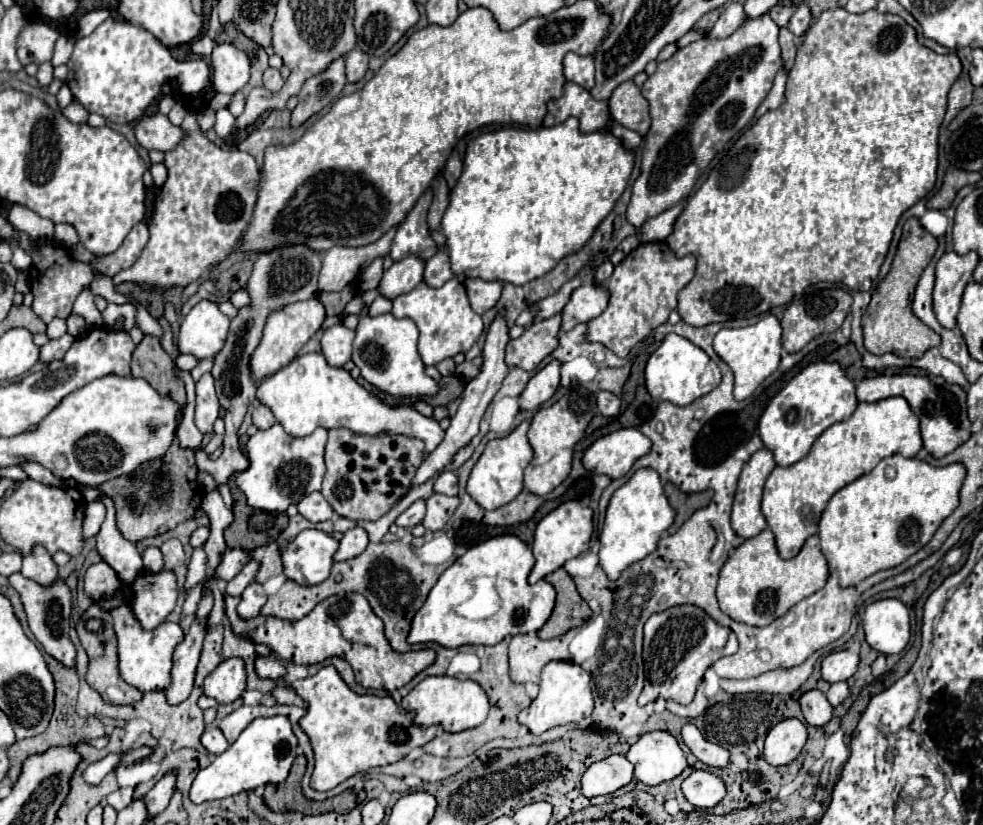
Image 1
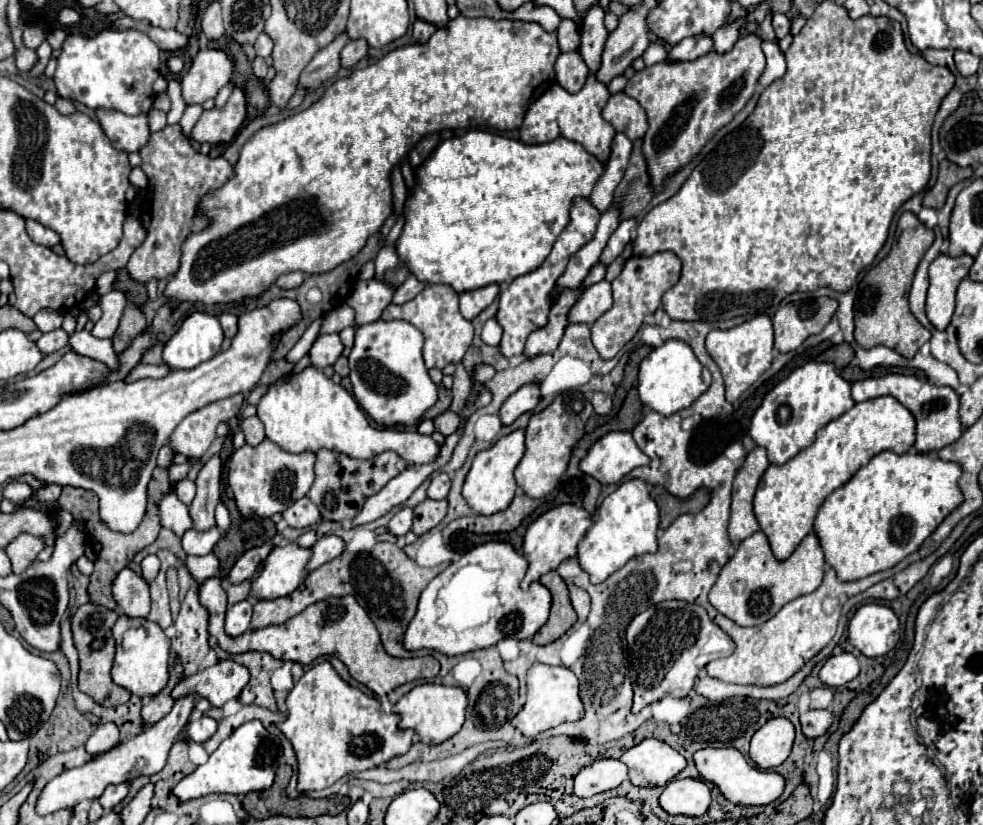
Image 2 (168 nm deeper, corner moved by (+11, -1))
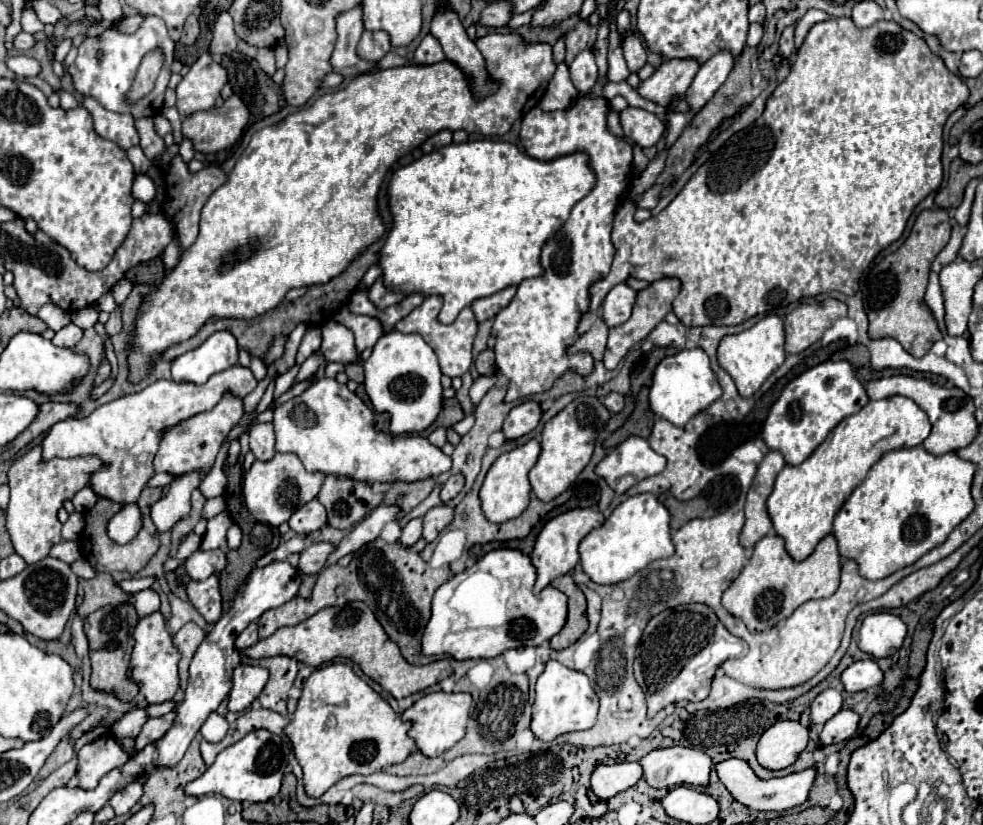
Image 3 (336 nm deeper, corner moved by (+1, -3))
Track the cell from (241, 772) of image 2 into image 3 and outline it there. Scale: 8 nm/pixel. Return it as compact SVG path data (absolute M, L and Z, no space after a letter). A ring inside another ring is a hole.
M255 729L247 733L241 741L223 749L217 755L215 763L205 773L185 787L185 793L195 795L195 797L219 793L227 799L249 801L249 803L263 803L263 801L273 799L279 793L281 779L285 775L283 753L281 753L279 743L281 739L267 729Z

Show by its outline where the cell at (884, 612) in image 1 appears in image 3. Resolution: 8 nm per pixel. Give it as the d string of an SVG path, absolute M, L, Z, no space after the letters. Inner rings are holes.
M881 611L863 619L859 629L859 649L871 657L887 657L903 645L907 625L901 617Z

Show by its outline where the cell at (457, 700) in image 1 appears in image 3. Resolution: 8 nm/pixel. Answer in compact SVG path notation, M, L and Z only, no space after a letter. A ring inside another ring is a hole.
M435 691L423 695L419 701L415 701L403 715L403 721L411 721L409 737L415 739L421 753L427 757L439 757L447 749L451 749L459 739L465 735L465 727L469 721L469 707L471 707L471 695L469 693L445 693Z

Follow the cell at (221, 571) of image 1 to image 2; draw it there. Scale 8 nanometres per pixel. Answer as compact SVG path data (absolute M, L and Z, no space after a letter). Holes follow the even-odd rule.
M213 553L203 555L203 557L193 557L193 555L189 555L189 557L185 559L185 567L187 567L187 571L191 573L191 577L193 577L197 583L205 581L207 577L217 577L217 575L219 575L219 561L217 561L217 557L215 557Z

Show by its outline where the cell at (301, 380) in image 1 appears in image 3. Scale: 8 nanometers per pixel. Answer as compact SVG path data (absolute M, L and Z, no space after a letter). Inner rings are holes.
M323 377L305 389L299 397L279 405L273 411L273 427L277 435L279 453L295 453L309 471L323 471L325 475L347 475L367 483L385 483L385 481L417 481L431 475L441 475L451 469L451 457L447 457L439 447L431 445L421 435L389 435L373 427L373 411L353 393L347 385L337 383L335 379Z

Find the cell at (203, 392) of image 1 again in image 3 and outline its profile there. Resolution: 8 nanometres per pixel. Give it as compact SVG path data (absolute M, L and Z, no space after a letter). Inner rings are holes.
M227 393L223 399L205 413L199 413L191 419L185 419L183 423L171 427L165 431L159 451L155 455L155 471L165 471L165 473L175 473L175 475L185 475L193 469L211 469L215 463L215 457L221 449L223 439L227 433L233 429L233 425L243 417L243 399Z

